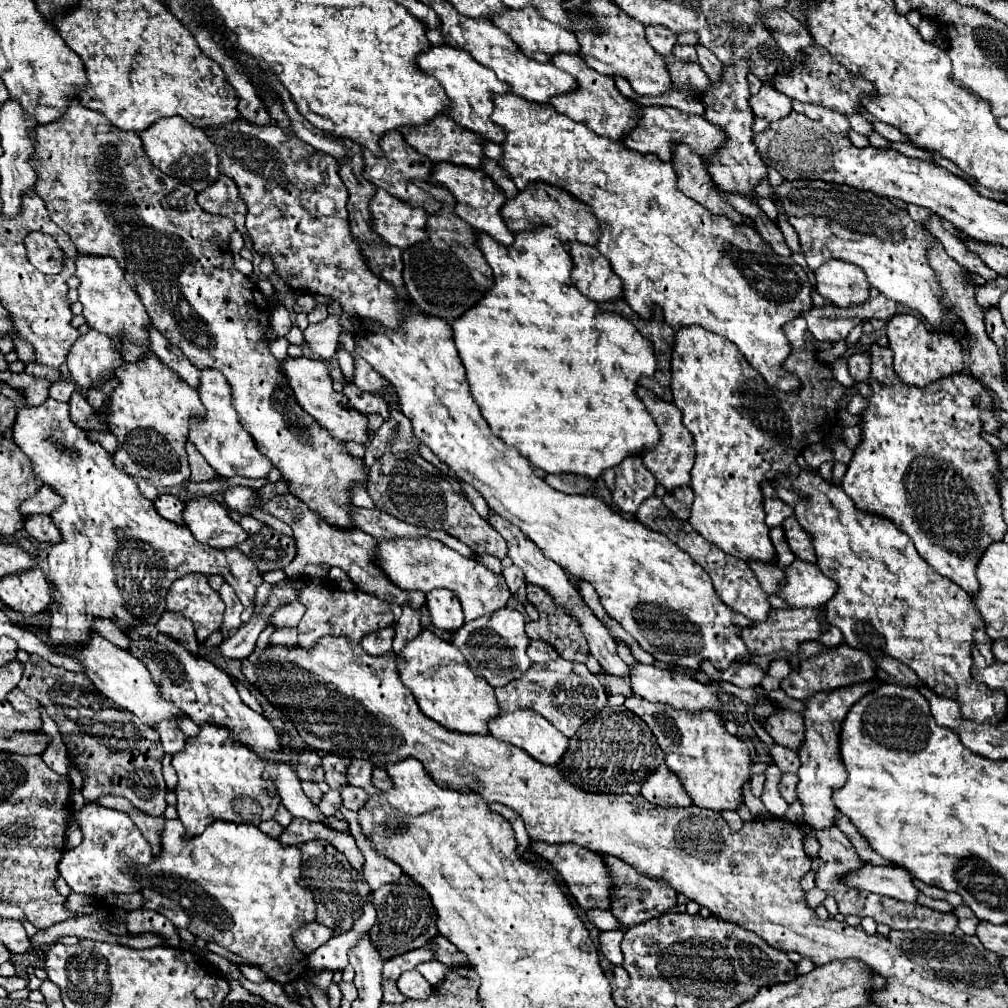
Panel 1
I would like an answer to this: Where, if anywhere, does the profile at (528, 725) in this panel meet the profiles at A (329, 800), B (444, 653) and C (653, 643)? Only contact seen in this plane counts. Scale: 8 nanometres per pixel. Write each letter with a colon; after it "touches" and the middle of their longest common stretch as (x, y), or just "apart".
A: apart
B: touches (489, 721)
C: apart

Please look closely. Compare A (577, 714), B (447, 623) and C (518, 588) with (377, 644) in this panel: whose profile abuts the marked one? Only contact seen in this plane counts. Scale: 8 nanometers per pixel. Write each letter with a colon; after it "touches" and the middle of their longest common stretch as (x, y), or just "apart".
A: apart
B: apart
C: apart

